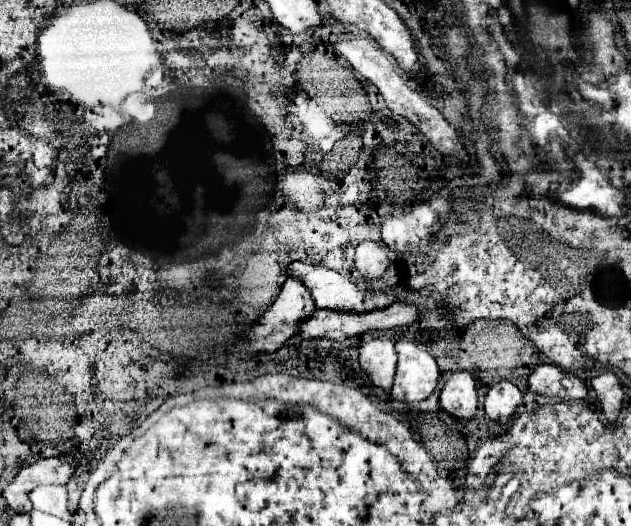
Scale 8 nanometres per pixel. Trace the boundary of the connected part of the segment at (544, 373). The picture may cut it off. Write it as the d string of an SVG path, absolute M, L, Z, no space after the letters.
M554 364L536 366L528 378L528 386L532 392L558 396L562 400L582 400L588 396L584 382L576 374L566 372Z

